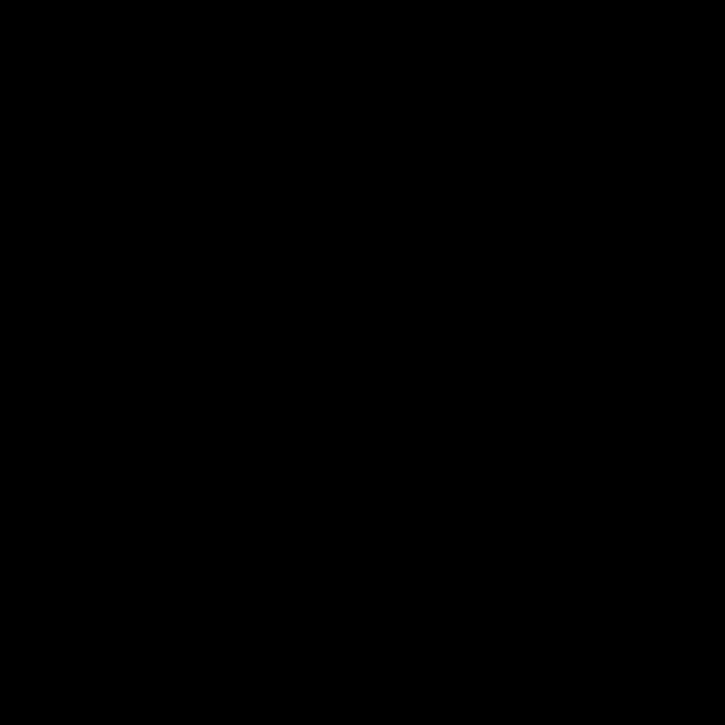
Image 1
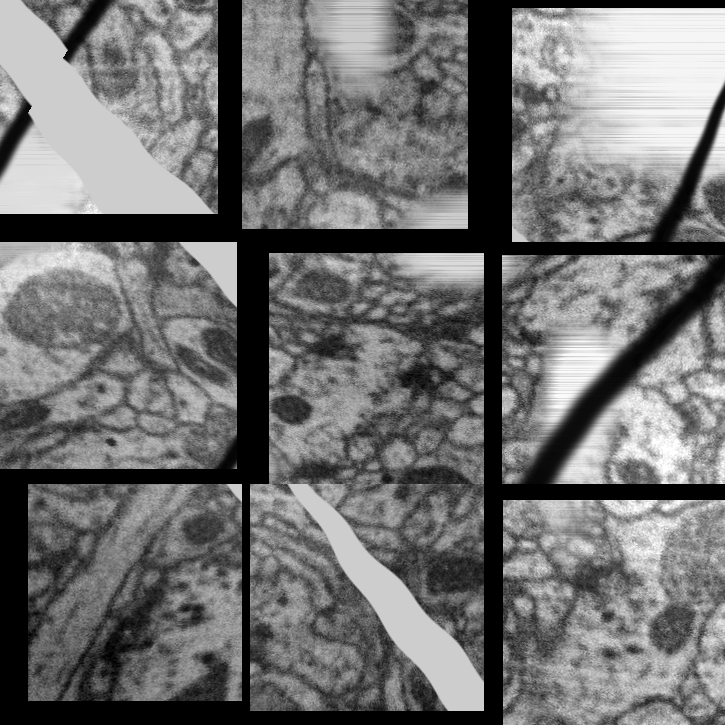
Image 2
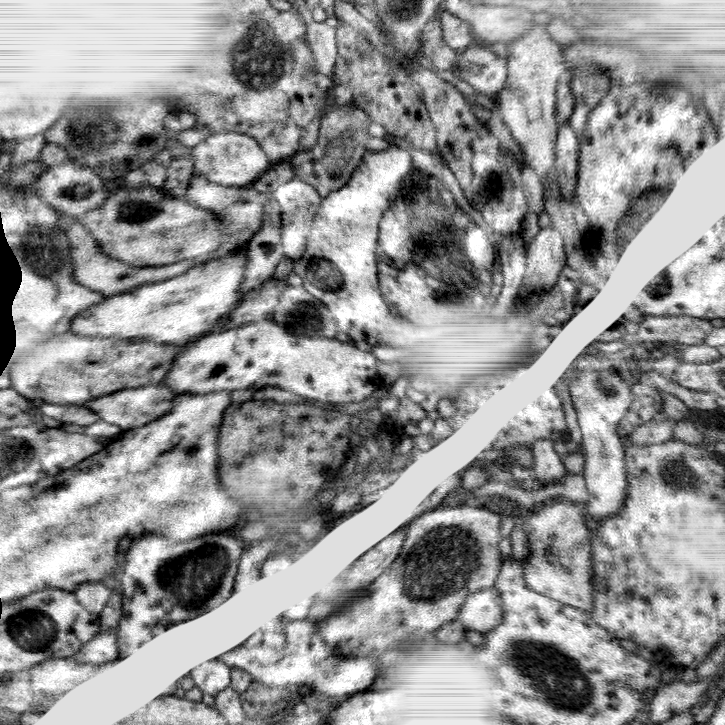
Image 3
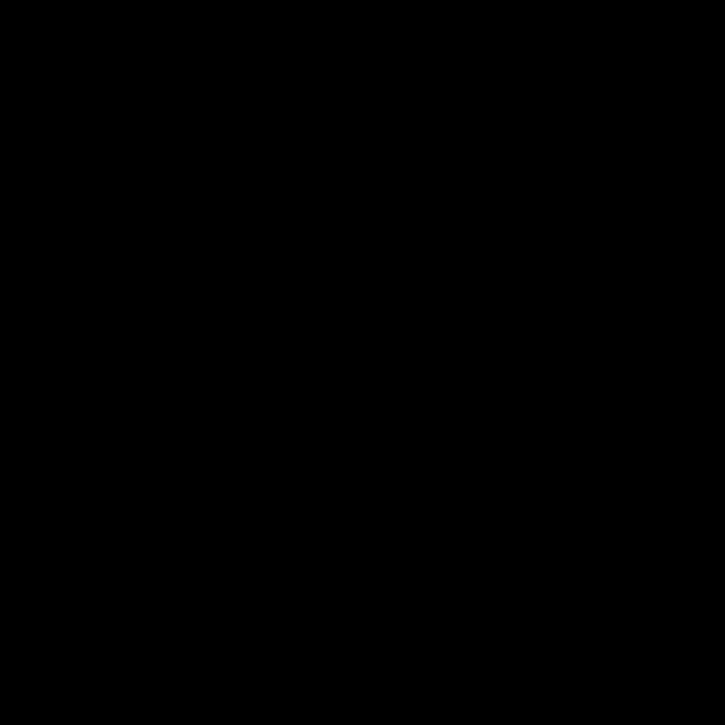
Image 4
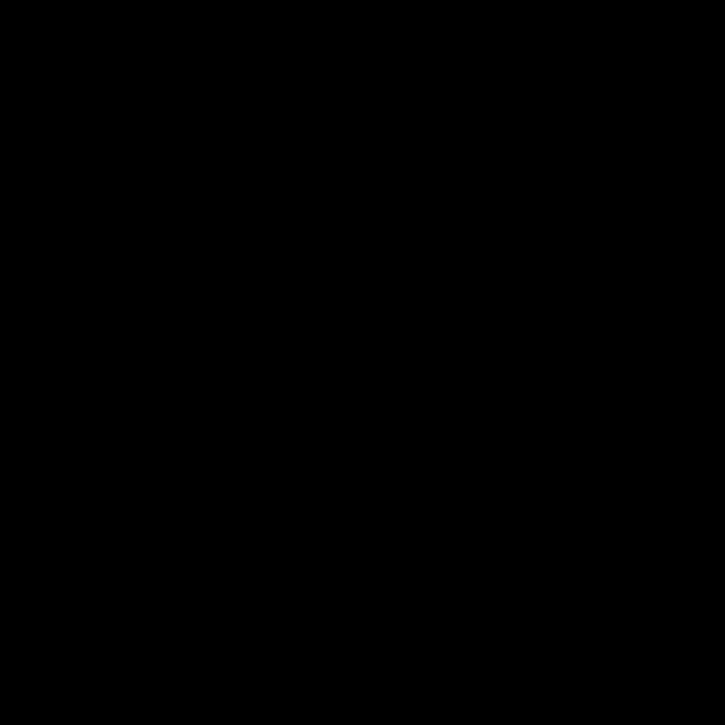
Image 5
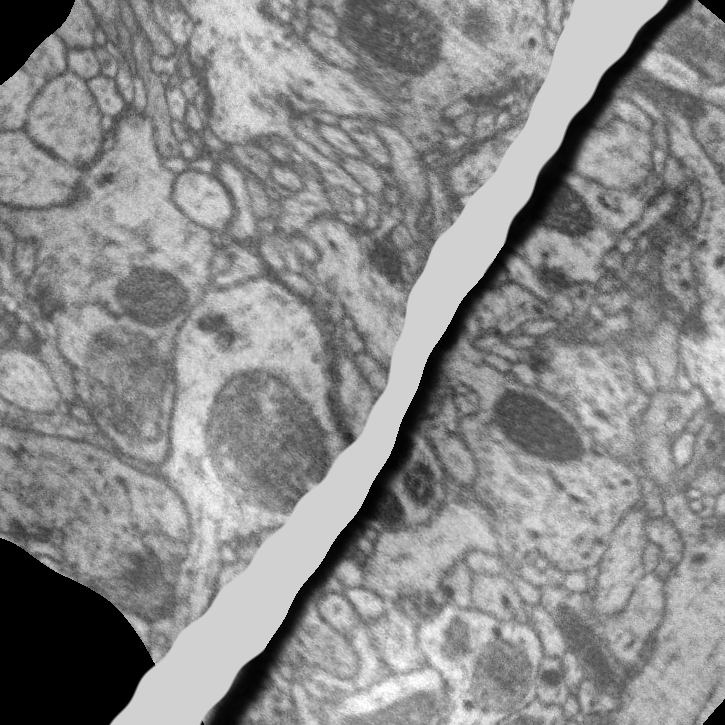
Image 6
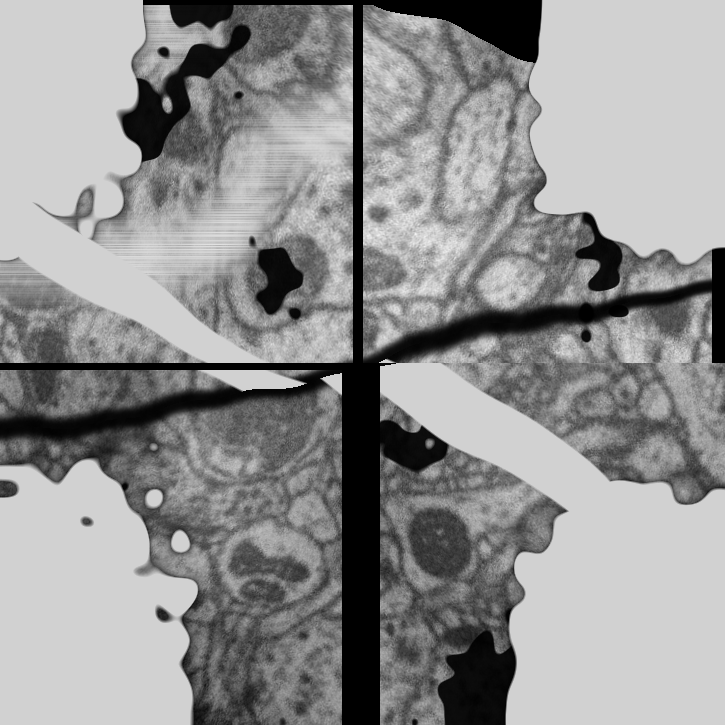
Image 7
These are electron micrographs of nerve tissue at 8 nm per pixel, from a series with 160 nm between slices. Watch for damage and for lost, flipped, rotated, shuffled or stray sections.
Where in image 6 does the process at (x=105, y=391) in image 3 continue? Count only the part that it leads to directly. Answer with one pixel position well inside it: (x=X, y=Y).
(x=66, y=119)

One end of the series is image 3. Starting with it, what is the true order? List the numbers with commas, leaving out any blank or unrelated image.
3, 7, 6, 2

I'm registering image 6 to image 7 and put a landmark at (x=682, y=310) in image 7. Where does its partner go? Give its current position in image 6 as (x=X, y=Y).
(x=288, y=38)

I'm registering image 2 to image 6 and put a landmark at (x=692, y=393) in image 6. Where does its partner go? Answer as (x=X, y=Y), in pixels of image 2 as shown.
(x=131, y=602)

